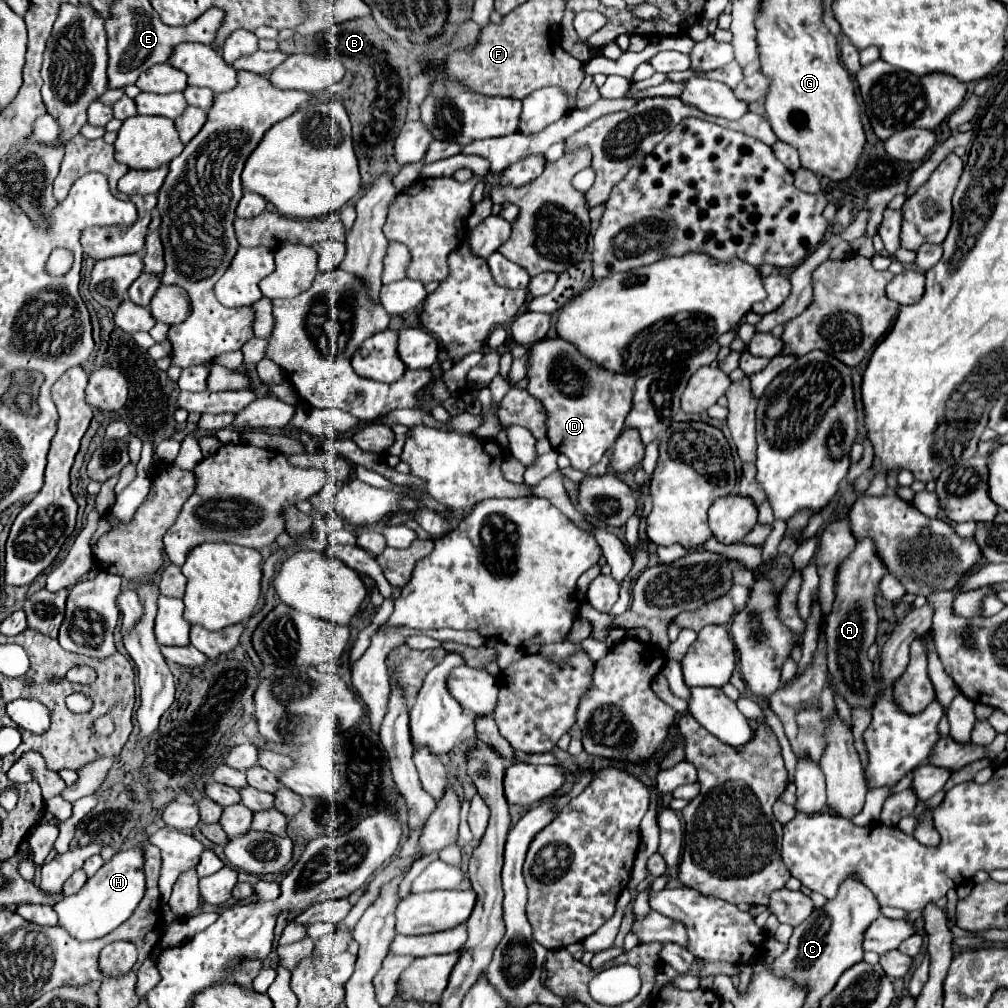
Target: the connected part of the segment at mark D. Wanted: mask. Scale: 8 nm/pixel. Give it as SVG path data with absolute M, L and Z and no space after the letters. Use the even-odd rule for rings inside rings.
M545 338L529 348L529 364L527 364L527 392L537 398L543 408L545 408L545 424L547 424L547 438L551 446L559 452L565 454L571 460L571 468L575 470L589 470L593 464L601 460L607 448L611 448L621 434L625 416L631 410L631 398L633 398L633 388L635 388L635 376L625 376L625 374L613 374L585 356L577 352L575 346L567 344L561 338Z

